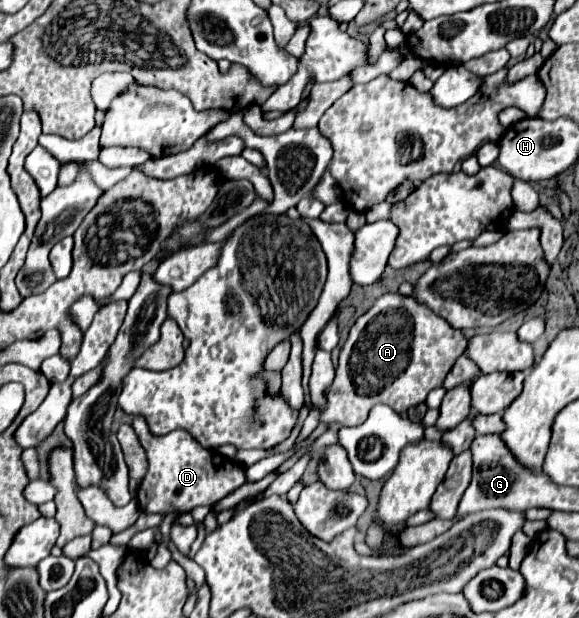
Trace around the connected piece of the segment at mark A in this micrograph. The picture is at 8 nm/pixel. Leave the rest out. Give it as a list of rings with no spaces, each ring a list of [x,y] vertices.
[[[385,294],[363,316],[355,320],[347,342],[339,352],[335,380],[325,390],[325,406],[313,406],[303,422],[297,442],[305,440],[317,424],[359,426],[367,420],[375,404],[387,404],[397,414],[425,402],[433,388],[439,388],[453,368],[457,356],[467,348],[463,332],[451,328],[443,318],[437,318],[427,306],[421,306],[413,296]]]

